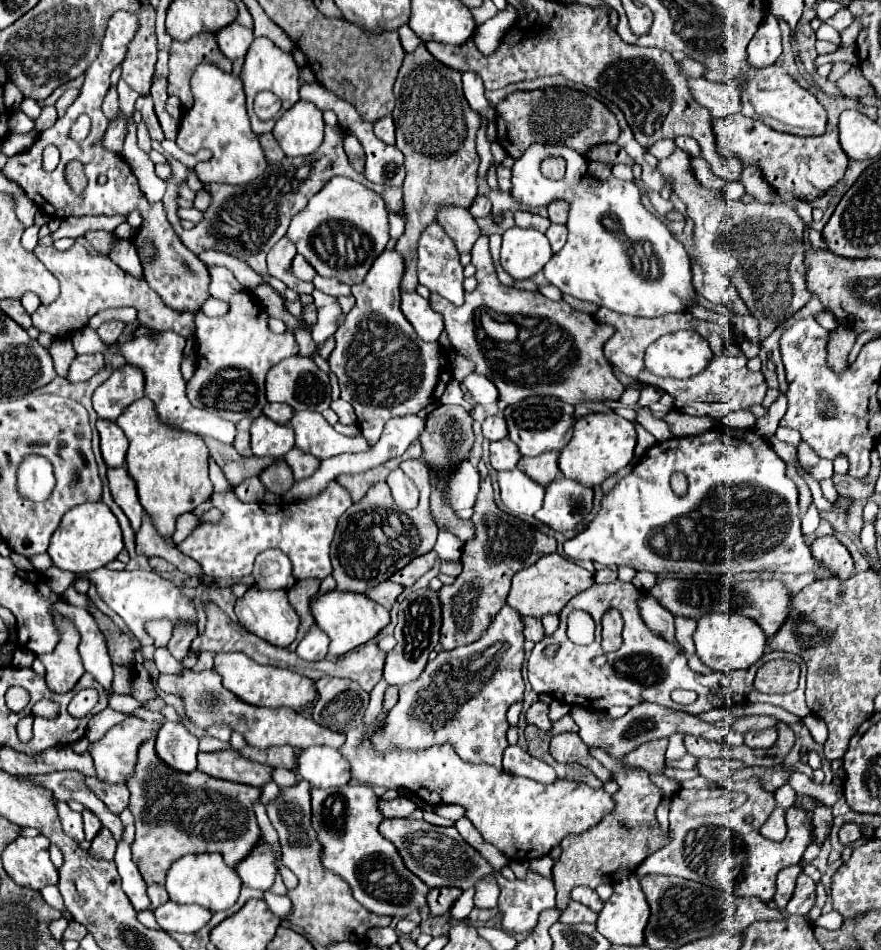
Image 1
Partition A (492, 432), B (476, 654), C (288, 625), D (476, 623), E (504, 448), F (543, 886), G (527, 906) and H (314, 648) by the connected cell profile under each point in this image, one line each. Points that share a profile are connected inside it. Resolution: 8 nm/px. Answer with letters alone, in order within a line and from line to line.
A
B
C
D
E
F G
H

